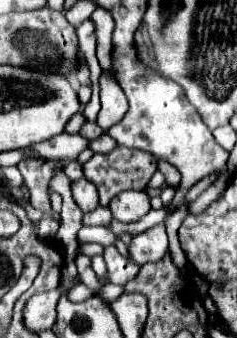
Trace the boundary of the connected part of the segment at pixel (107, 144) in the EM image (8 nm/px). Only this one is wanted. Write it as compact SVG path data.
M104 133L104 137L88 141L88 149L92 149L94 153L110 153L114 147L116 147L116 141L112 141L108 133Z

